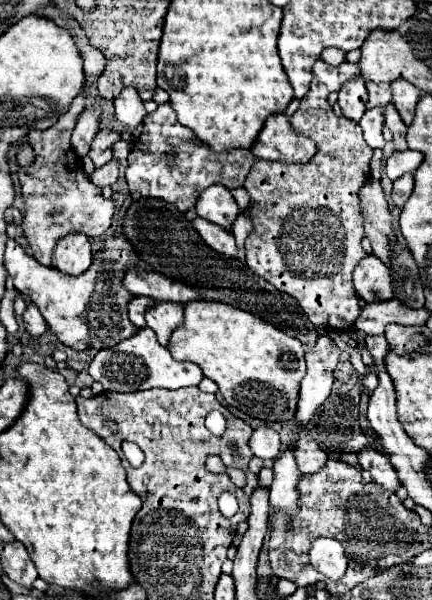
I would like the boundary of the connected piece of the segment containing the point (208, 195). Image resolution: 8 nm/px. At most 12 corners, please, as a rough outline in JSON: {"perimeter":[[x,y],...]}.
{"perimeter":[[229,189],[199,195],[199,217],[231,231],[239,207]]}

